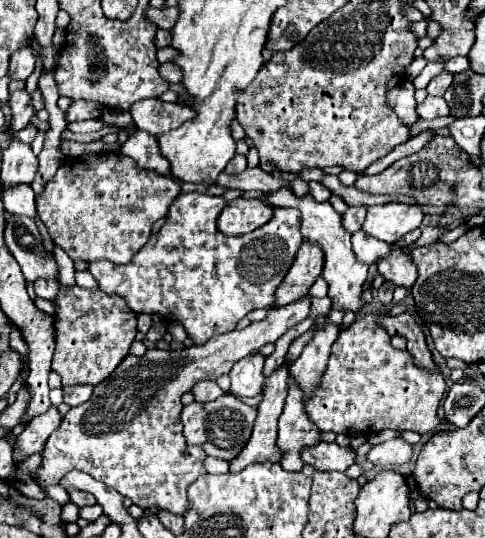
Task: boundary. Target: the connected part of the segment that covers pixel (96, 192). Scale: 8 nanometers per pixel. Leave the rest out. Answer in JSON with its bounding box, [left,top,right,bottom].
[36,152,180,264]

